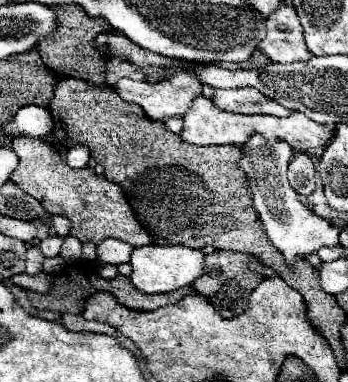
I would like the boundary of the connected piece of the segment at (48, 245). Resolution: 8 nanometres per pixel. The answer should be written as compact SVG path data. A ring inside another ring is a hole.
M53 235L53 237L47 237L41 241L39 249L43 251L45 257L57 257L61 253L61 245L63 245L63 237L59 235Z

